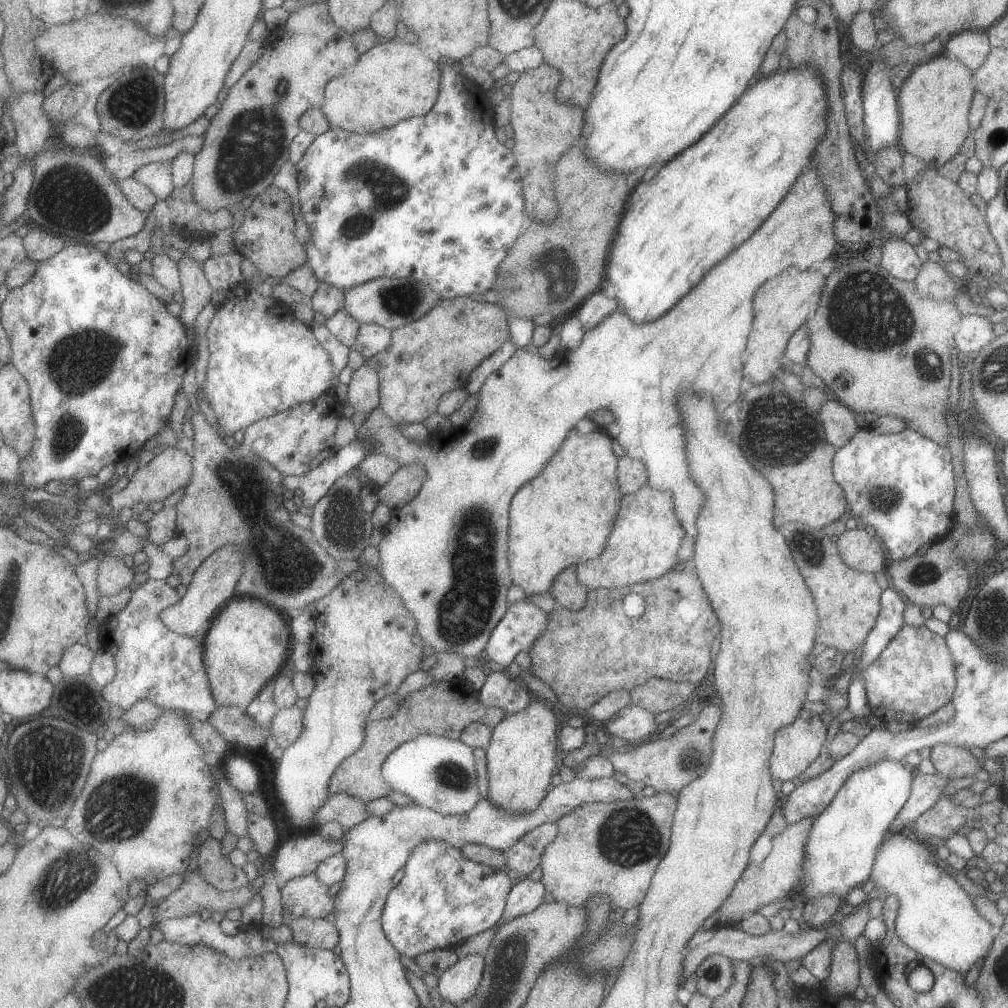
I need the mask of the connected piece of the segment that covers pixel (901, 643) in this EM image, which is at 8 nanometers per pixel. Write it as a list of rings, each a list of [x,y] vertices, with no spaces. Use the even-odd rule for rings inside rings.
[[[904,625],[894,638],[883,648],[869,667],[861,672],[867,699],[877,722],[909,722],[917,724],[953,699],[956,690],[954,661],[944,637],[930,631],[925,625]]]

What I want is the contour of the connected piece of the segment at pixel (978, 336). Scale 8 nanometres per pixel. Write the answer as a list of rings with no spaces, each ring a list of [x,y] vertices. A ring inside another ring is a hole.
[[[963,315],[955,331],[955,343],[961,354],[979,351],[996,338],[993,322],[980,315]]]

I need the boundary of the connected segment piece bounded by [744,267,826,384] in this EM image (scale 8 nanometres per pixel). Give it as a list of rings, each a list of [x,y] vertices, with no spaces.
[[[788,267],[758,287],[754,295],[754,326],[746,346],[748,358],[744,362],[744,376],[748,380],[762,384],[788,367],[784,358],[788,341],[808,318],[816,314],[825,282],[826,277],[820,271],[811,268],[801,271],[796,267]]]

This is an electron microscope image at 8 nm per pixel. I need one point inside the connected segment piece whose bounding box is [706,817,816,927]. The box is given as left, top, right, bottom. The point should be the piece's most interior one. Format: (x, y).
(782, 870)

